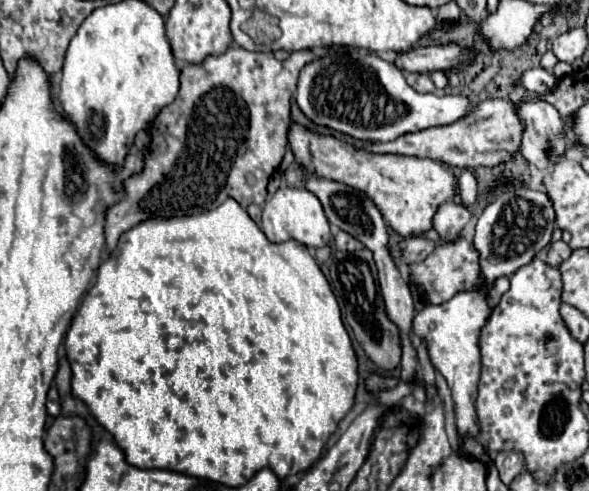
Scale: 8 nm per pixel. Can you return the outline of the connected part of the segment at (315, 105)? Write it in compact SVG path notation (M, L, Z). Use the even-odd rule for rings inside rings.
M349 46L331 48L321 58L305 64L299 74L295 100L315 124L373 142L389 142L409 132L451 124L471 108L465 96L415 92L395 64L375 54L361 54Z

